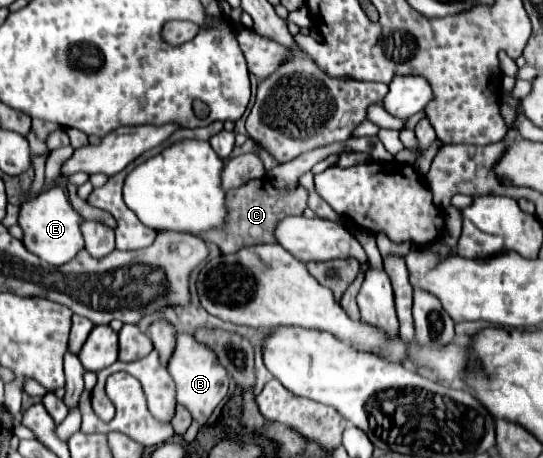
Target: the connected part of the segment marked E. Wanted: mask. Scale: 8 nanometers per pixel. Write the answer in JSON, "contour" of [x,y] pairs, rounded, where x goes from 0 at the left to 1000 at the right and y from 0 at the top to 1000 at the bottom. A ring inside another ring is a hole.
{"contour":[[[112,408],[79,417],[72,430],[64,430],[61,439],[50,439],[39,448],[39,465],[35,465],[35,491],[46,509],[42,517],[42,535],[72,557],[79,570],[109,583],[116,574],[127,574],[153,539],[153,509],[149,509],[149,487],[157,478],[131,452],[131,443],[123,439],[123,421]]]}

